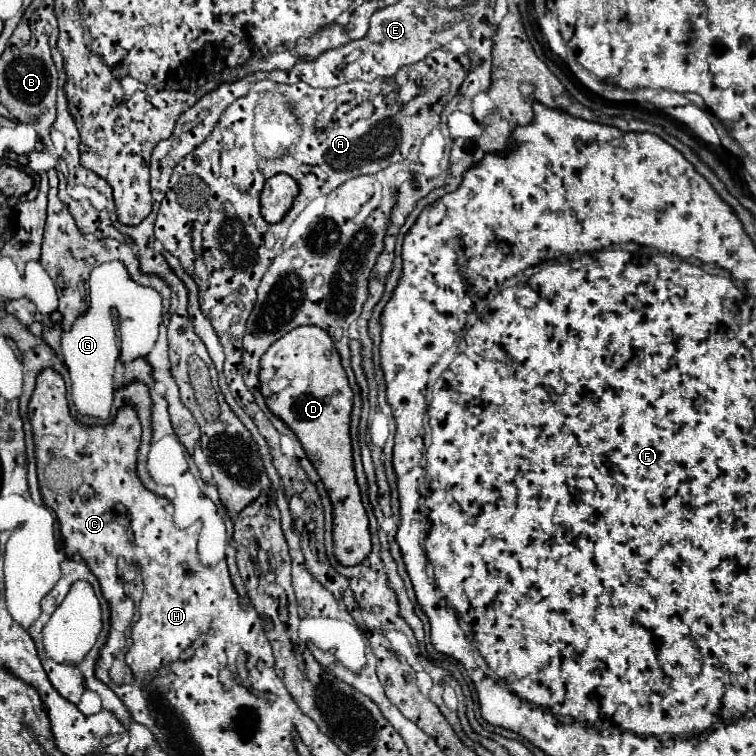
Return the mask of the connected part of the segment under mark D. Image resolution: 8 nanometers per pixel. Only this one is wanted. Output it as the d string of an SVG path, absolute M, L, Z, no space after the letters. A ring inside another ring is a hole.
M300 326L276 340L260 360L260 392L268 408L298 436L330 494L334 506L334 556L344 566L360 564L370 554L372 540L352 460L352 388L330 334L318 326ZM274 378L286 378L288 386L272 392L270 380Z

